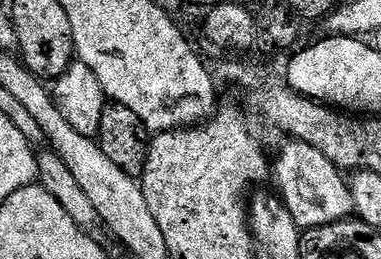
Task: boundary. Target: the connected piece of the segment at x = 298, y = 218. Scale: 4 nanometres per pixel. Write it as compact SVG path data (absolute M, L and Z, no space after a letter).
M288 140L280 150L280 155L274 158L274 182L275 189L282 199L284 206L294 216L296 223L300 225L301 231L311 230L313 226L329 226L335 222L351 219L354 214L354 200L352 199L352 188L349 179L342 173L340 167L328 159L318 148L299 140Z

